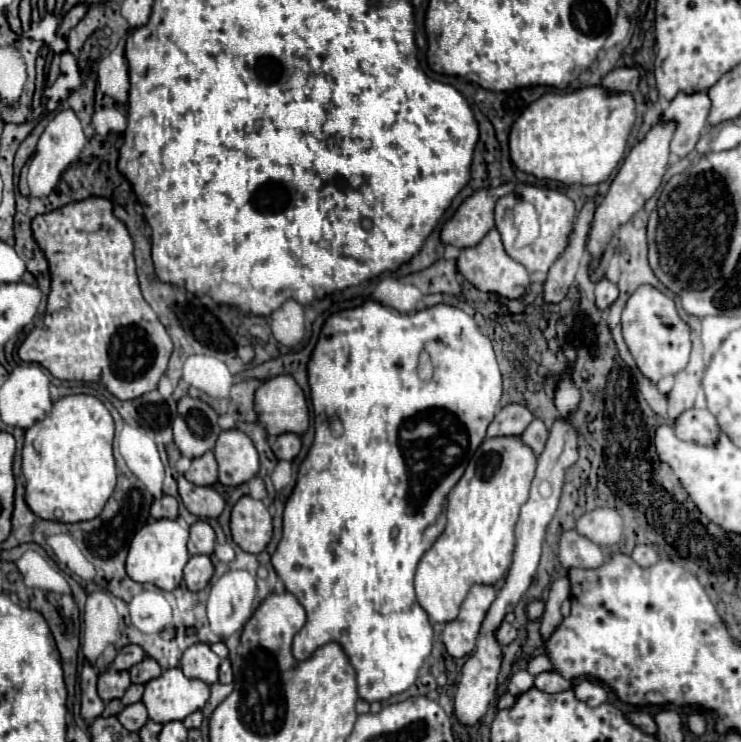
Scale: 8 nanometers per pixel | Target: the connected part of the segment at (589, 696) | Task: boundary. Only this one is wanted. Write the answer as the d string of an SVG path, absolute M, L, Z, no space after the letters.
M582 678L582 680L574 686L574 692L576 692L576 696L578 696L580 700L584 700L584 702L590 704L590 706L600 706L600 704L604 704L604 702L608 700L608 694L610 694L610 690L608 690L604 684L600 684L598 680L590 680L590 678Z

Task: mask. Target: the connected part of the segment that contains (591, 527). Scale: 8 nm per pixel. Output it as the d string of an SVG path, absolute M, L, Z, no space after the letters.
M596 508L578 520L576 530L600 546L618 544L622 538L622 516L614 508Z

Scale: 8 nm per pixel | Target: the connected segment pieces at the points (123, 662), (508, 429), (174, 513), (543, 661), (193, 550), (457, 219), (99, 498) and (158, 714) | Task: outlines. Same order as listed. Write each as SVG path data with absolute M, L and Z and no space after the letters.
M130 644L130 646L124 646L124 648L118 652L118 656L116 656L114 662L112 662L112 668L116 668L116 670L130 670L130 668L132 668L134 664L138 664L142 658L144 658L144 650L142 650L140 646Z
M508 404L494 416L492 424L488 426L488 436L520 436L532 420L534 416L526 406Z
M162 496L150 508L154 518L178 518L178 500L174 496Z
M540 654L540 656L536 656L536 658L532 658L530 660L530 664L528 664L528 672L530 674L540 674L540 672L546 672L546 670L554 670L554 666L552 666L552 662L550 662L550 658L548 656L544 656L544 654Z
M198 520L190 528L190 540L188 540L188 550L190 554L212 554L216 544L216 534L208 522Z
M512 182L498 188L482 188L460 204L442 228L442 242L456 248L476 246L494 228L494 204L514 190Z
M74 394L56 400L50 414L26 430L22 472L28 480L26 502L30 510L44 520L60 522L82 522L96 518L116 486L112 440L112 414L98 398Z
M168 668L158 678L150 680L146 684L142 702L148 708L150 720L154 720L158 724L166 724L172 720L184 720L188 714L202 710L204 704L208 702L208 698L210 698L210 686L208 684L204 684L202 680L186 678L180 668Z

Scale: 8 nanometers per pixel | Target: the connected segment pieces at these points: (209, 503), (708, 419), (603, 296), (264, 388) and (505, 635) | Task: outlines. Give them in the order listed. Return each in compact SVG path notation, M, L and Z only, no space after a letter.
M178 478L178 492L188 512L200 518L218 518L224 510L224 498L210 486L196 486L186 478Z
M698 408L684 410L674 422L674 432L680 440L690 440L700 444L714 444L720 434L716 418L708 410L698 410Z
M606 278L596 284L596 306L598 306L600 310L610 308L616 298L618 298L618 288L616 288L616 284L610 284Z
M276 376L256 390L256 412L270 438L284 432L304 434L310 424L308 404L302 388L292 376Z
M502 622L498 628L496 628L496 638L498 638L498 642L502 644L502 646L506 646L506 644L510 644L514 638L516 638L516 628L512 626L512 624L508 624L508 622Z

